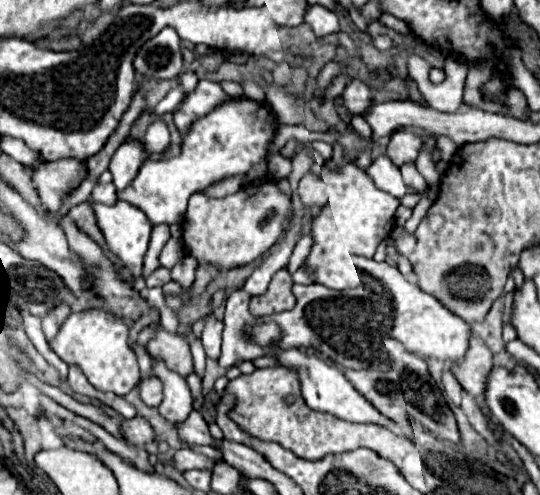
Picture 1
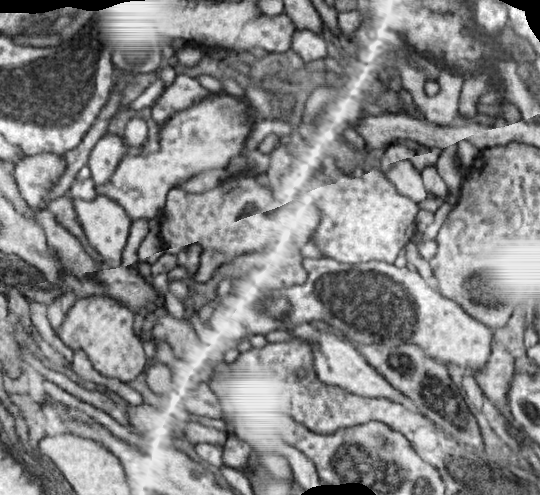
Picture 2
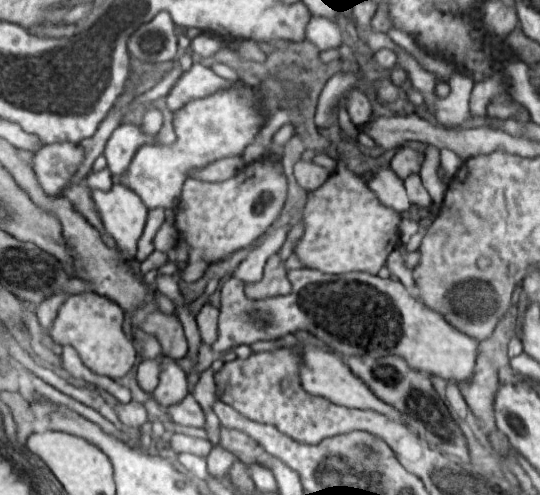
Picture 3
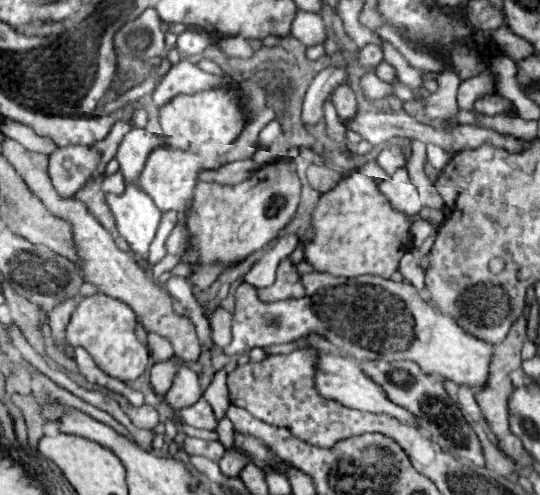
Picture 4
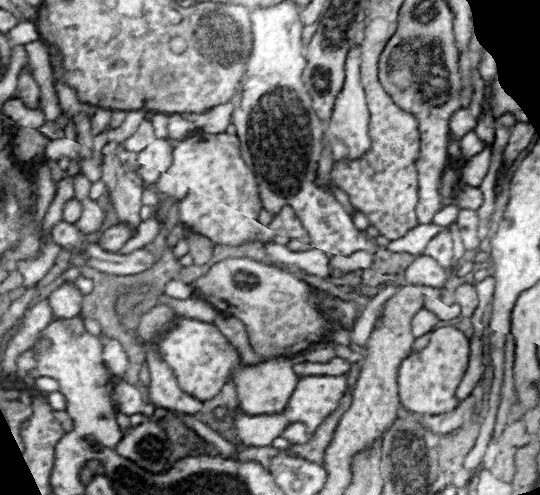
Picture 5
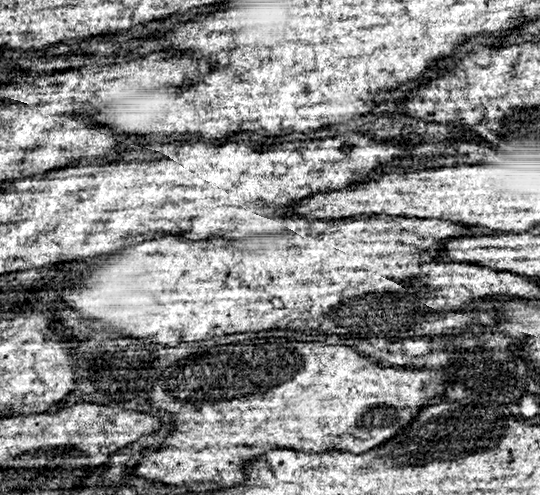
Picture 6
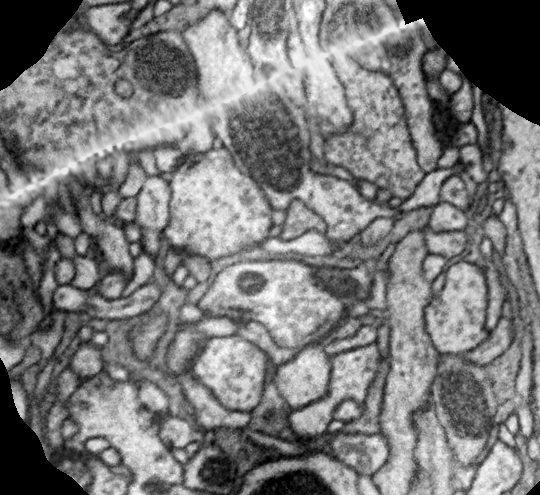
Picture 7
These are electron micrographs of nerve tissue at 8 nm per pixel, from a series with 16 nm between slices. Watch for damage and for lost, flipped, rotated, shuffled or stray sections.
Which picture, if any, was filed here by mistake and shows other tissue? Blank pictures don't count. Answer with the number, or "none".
6

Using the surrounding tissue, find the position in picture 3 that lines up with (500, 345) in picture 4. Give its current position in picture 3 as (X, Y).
(487, 342)

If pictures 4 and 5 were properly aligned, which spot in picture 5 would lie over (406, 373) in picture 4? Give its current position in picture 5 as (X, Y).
(314, 79)

